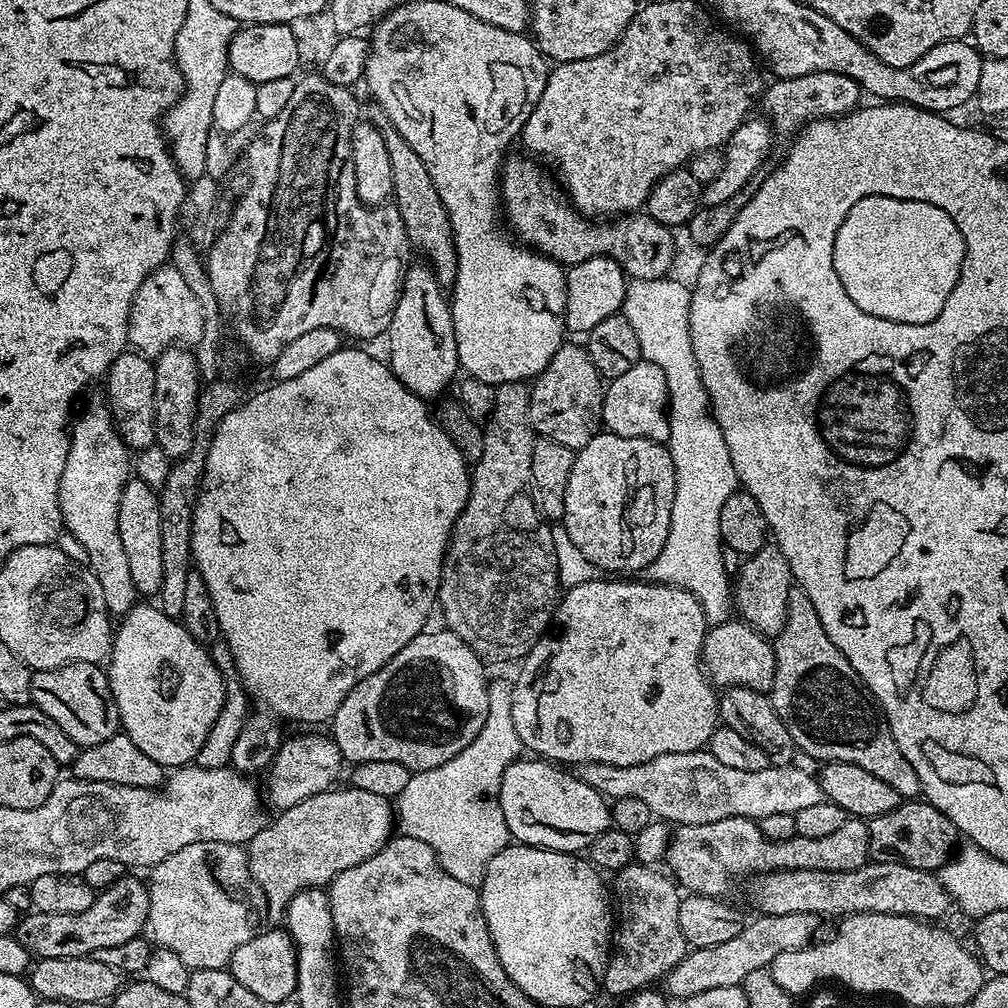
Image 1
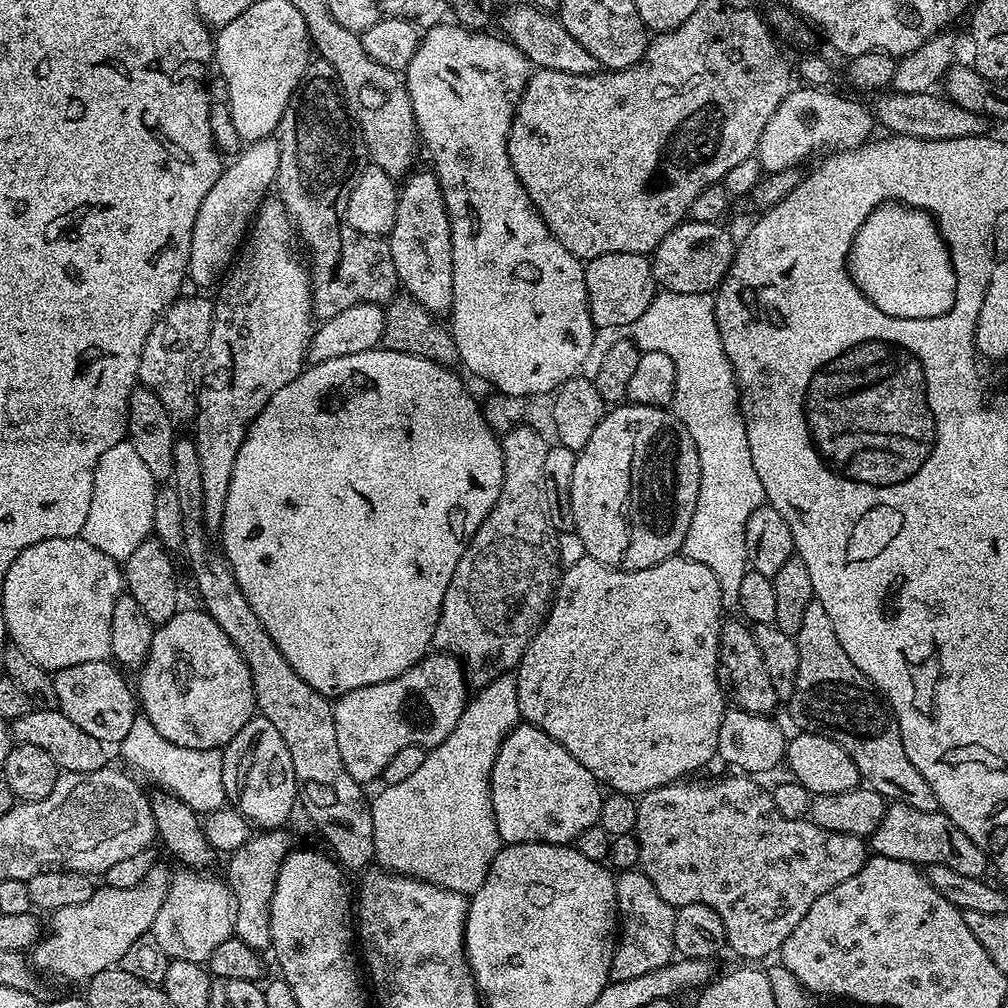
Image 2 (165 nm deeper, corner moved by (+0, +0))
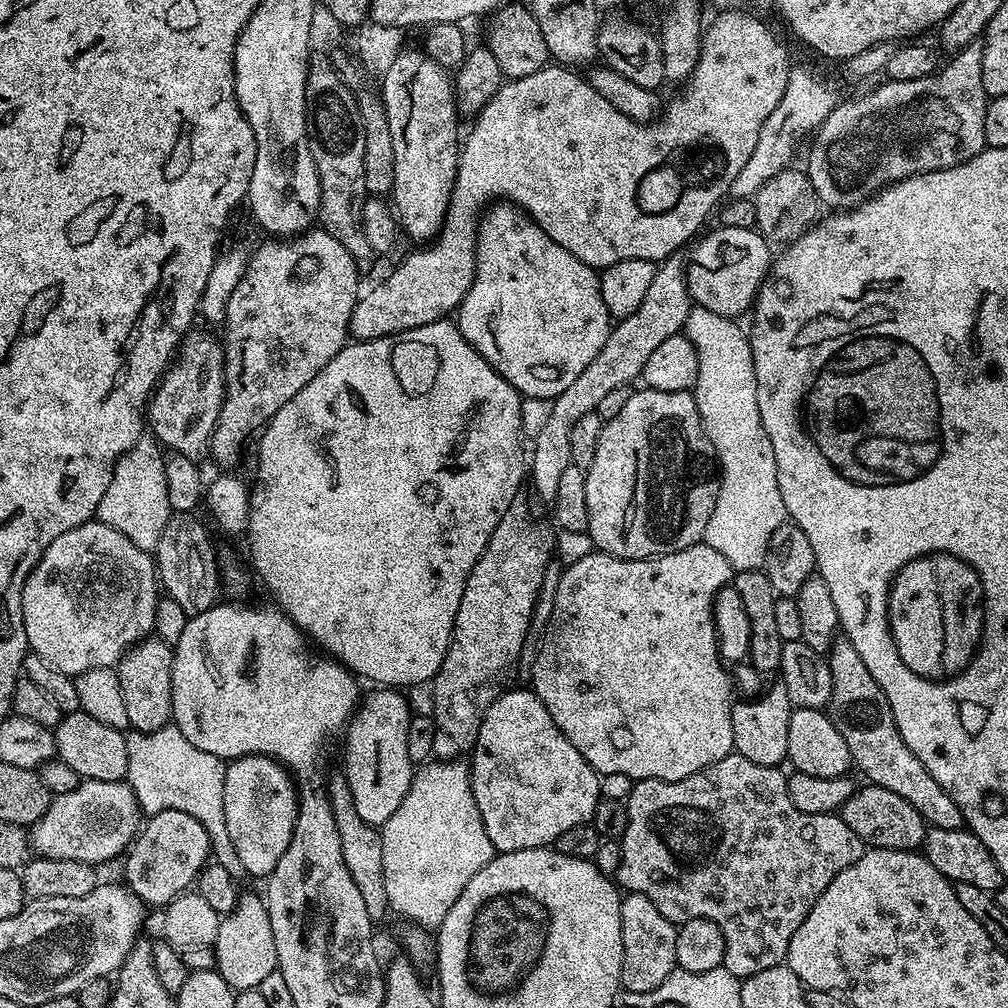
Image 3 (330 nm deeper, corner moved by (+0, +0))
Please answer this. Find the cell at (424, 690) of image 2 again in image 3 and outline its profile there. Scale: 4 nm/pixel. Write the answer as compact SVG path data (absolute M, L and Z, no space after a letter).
M380 686L361 699L346 725L348 741L344 744L342 775L350 786L358 818L373 826L382 826L402 806L400 764L407 765L407 730L410 719L408 700L403 691Z

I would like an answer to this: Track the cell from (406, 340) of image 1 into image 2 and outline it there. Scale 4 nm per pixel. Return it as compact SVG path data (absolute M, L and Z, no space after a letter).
M431 170L413 171L399 185L398 191L398 214L394 218L394 230L388 233L386 239L390 246L390 258L394 258L394 270L399 287L406 290L407 295L413 296L428 312L447 313L452 307L452 235L448 211L444 205L444 192L440 189L436 173Z

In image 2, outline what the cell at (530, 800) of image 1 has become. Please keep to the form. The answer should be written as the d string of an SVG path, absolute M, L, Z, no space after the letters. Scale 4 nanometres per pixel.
M523 722L506 737L492 767L492 805L504 844L572 844L582 830L597 827L602 788L550 734Z

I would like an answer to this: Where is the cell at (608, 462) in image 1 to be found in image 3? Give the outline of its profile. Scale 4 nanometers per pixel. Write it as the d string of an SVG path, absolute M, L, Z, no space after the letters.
M647 386L641 387L641 392L633 391L626 398L626 406L614 414L614 418L603 421L598 434L598 450L594 450L594 462L586 469L586 514L588 515L588 531L592 543L599 551L608 556L617 556L623 560L653 560L655 556L674 554L678 550L686 550L690 546L701 543L706 530L706 522L710 522L710 514L714 514L714 502L718 502L720 489L720 470L716 459L716 451L706 438L704 427L700 425L700 415L696 405L696 397L691 391L663 392Z

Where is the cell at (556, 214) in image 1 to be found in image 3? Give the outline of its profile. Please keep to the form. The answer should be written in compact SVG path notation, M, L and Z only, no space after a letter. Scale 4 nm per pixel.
M716 226L709 236L701 235L695 241L696 249L686 260L684 270L684 283L688 293L692 296L692 303L697 308L714 310L714 314L740 318L740 315L747 313L756 302L756 295L762 286L762 282L768 276L768 269L772 267L774 259L773 249L769 241L760 235L756 228L725 228Z

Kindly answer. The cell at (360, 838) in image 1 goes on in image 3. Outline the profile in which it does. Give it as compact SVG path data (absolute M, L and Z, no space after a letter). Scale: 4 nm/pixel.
M240 892L234 910L221 919L214 945L216 966L214 971L232 988L232 991L250 992L259 986L270 973L277 971L278 950L274 946L274 930L270 930L270 914L265 901L252 892Z

